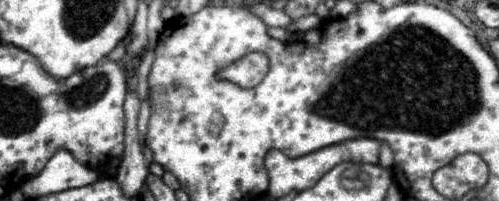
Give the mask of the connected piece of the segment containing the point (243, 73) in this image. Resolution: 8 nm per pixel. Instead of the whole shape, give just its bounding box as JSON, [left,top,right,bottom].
[216,52,268,88]

